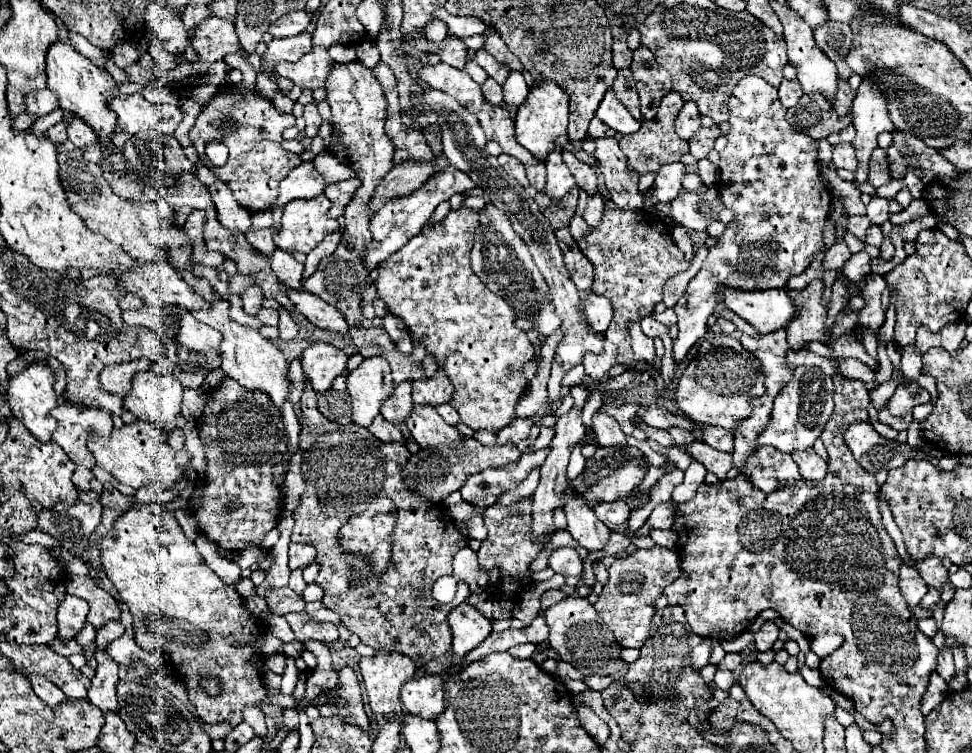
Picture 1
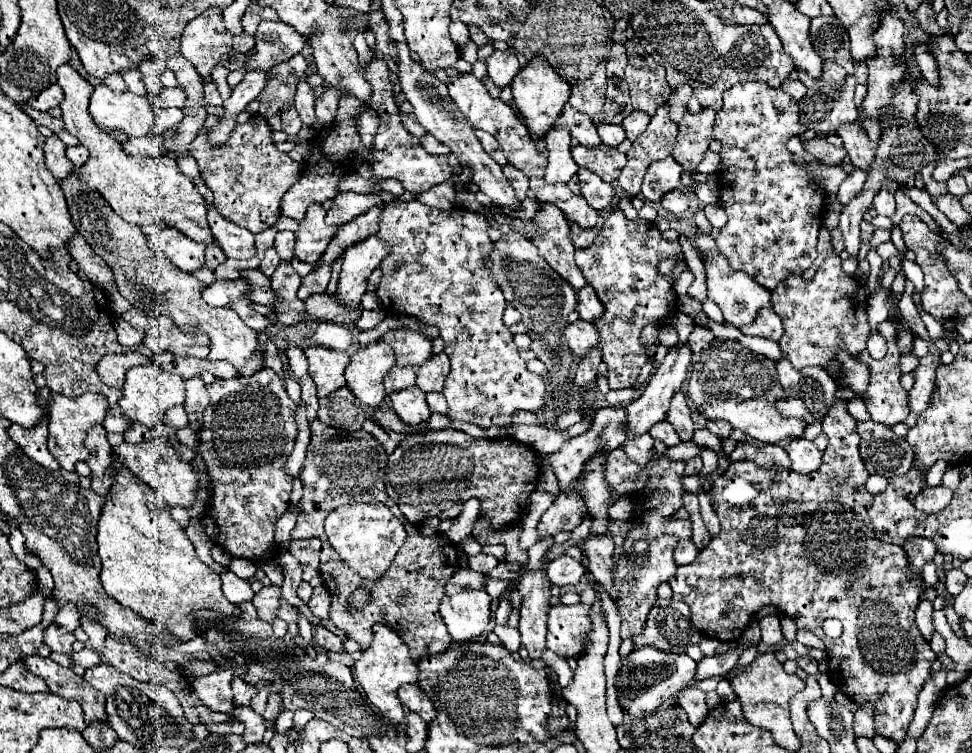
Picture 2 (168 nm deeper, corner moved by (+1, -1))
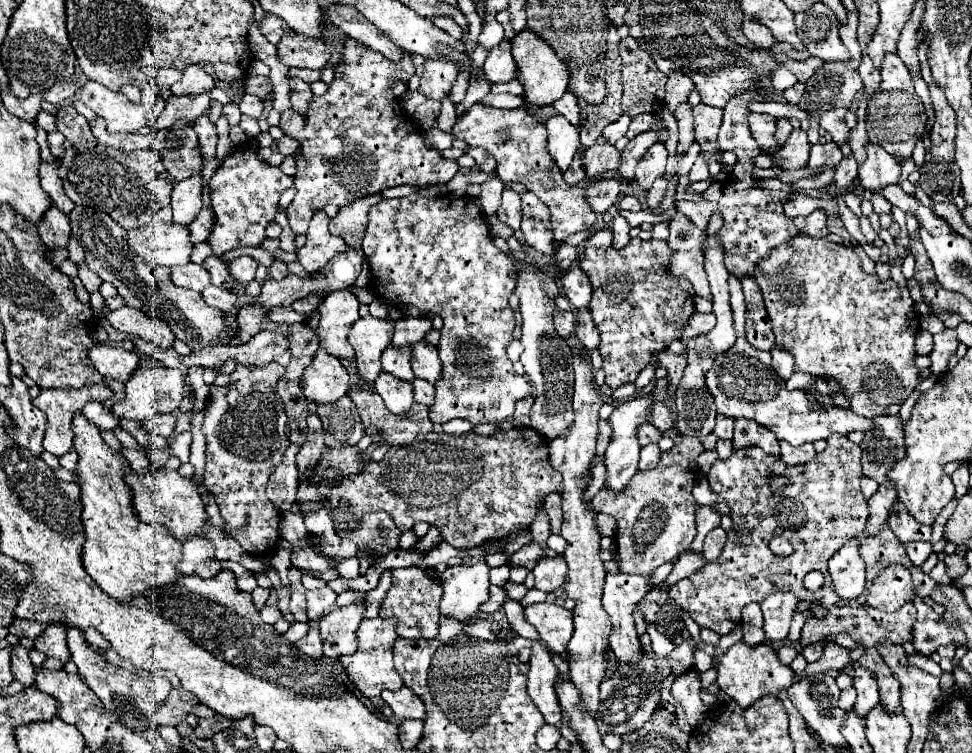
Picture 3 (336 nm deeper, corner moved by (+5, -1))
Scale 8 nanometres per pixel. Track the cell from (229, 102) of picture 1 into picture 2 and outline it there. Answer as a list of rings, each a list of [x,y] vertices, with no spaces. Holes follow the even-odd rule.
[[[209,114],[205,120],[205,132],[201,132],[197,140],[193,140],[193,144],[189,146],[189,154],[197,160],[203,172],[203,180],[215,196],[217,212],[253,234],[265,232],[281,216],[279,202],[283,194],[301,178],[303,164],[291,160],[285,152],[275,150],[271,128],[261,116],[253,116],[249,122],[237,124],[227,144],[211,150],[211,146],[207,144],[207,130],[217,124],[219,118]]]

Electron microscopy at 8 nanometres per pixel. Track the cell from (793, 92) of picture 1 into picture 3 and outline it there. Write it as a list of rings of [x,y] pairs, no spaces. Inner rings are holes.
[[[797,82],[797,84],[793,84],[791,88],[785,88],[785,90],[781,92],[781,98],[783,98],[785,102],[789,102],[789,104],[799,104],[801,94],[803,94],[803,88],[805,88],[805,84]]]

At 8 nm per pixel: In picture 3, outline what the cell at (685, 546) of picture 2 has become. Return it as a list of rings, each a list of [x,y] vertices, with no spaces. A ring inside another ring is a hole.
[[[665,562],[661,564],[661,568],[657,568],[650,576],[629,575],[629,574],[605,574],[605,586],[603,586],[603,608],[607,610],[607,614],[611,616],[613,622],[613,630],[611,630],[611,650],[615,652],[615,656],[619,660],[625,662],[635,662],[641,650],[641,642],[637,638],[635,632],[635,622],[633,622],[633,610],[635,606],[643,600],[643,596],[649,592],[649,586],[657,586],[661,584],[669,572],[673,570],[673,562]]]

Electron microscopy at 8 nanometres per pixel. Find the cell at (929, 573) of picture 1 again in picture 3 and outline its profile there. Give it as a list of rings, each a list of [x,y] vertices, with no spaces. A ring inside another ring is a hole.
[[[899,504],[895,512],[889,516],[889,528],[893,528],[901,546],[907,546],[917,540],[931,540],[931,526],[925,526],[917,522],[913,516],[909,516],[903,504]]]

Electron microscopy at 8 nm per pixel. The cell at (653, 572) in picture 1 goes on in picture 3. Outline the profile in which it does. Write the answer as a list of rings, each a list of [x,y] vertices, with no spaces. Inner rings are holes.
[[[683,438],[677,442],[671,450],[661,454],[661,460],[657,468],[647,472],[637,472],[633,480],[629,480],[629,488],[625,492],[609,492],[609,488],[601,488],[597,496],[593,498],[595,512],[611,514],[617,520],[617,568],[621,574],[653,574],[655,568],[659,568],[663,562],[677,558],[689,544],[693,542],[697,530],[695,530],[695,500],[691,496],[693,482],[697,480],[697,456],[703,452],[703,444],[699,438]]]

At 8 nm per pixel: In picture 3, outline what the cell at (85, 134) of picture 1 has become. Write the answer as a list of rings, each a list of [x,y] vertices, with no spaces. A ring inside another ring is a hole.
[[[1,90],[1,100],[3,100],[5,108],[7,108],[11,114],[15,114],[17,118],[33,124],[33,122],[37,120],[39,110],[41,110],[42,92],[33,94],[33,96],[29,96],[29,98],[25,98],[25,100],[19,100],[19,98],[15,98],[9,90]]]

